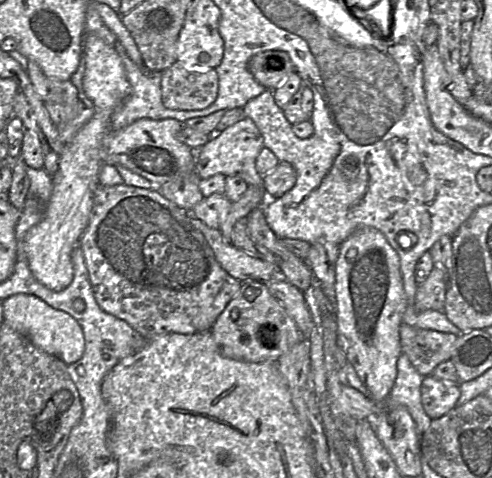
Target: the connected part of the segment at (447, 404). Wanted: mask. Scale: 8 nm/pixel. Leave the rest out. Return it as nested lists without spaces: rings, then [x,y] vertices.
[[[430,375],[424,377],[421,386],[421,400],[427,415],[438,419],[457,407],[461,396],[457,383],[447,383]]]

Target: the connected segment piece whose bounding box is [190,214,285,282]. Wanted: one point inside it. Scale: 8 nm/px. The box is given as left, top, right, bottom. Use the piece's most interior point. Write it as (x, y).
(237, 263)

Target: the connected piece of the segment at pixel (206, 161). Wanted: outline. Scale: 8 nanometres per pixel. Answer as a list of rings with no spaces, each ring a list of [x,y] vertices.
[[[248,117],[217,132],[199,150],[195,150],[194,172],[199,179],[207,179],[215,174],[237,176],[248,186],[262,187],[263,175],[256,170],[256,159],[264,147],[263,137],[255,123]]]

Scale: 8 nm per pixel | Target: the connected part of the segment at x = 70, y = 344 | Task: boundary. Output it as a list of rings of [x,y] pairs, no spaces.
[[[29,294],[13,295],[4,300],[2,306],[3,322],[27,337],[39,349],[58,357],[66,365],[78,361],[83,356],[85,339],[82,327],[68,313],[54,309],[40,298]]]

